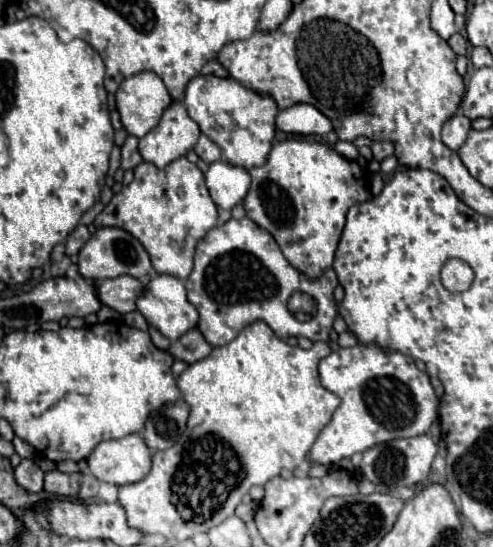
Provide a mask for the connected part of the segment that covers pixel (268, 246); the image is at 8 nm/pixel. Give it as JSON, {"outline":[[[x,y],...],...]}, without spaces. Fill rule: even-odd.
{"outline":[[[247,216],[241,220],[227,220],[225,224],[211,228],[199,240],[193,272],[185,280],[187,298],[199,312],[197,328],[211,346],[225,346],[235,338],[235,334],[239,334],[239,330],[255,320],[263,320],[281,340],[305,336],[313,342],[327,342],[337,316],[337,304],[333,298],[337,284],[333,268],[325,270],[323,276],[315,280],[295,270],[285,260],[275,238]],[[295,290],[311,294],[317,302],[317,314],[307,322],[299,322],[287,310],[287,300]]]}

